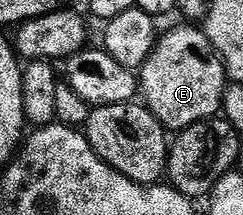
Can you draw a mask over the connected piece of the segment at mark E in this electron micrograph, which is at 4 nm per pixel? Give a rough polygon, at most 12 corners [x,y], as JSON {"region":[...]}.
{"region":[[203,27],[157,39],[138,92],[165,129],[221,111],[224,61]]}

